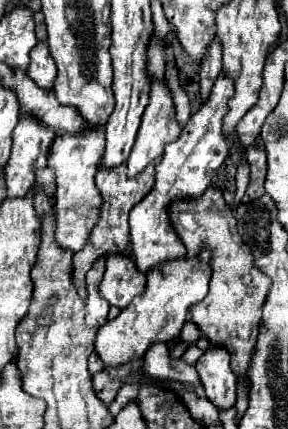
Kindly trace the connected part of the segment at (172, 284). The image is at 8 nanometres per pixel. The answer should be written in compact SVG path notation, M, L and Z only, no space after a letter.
M204 250L194 260L178 258L150 270L150 274L146 274L146 292L134 298L130 306L126 306L114 320L108 320L96 334L94 346L96 354L104 362L104 368L110 370L114 366L140 360L152 344L178 338L190 308L204 300L204 296L208 294L208 276L208 252Z

